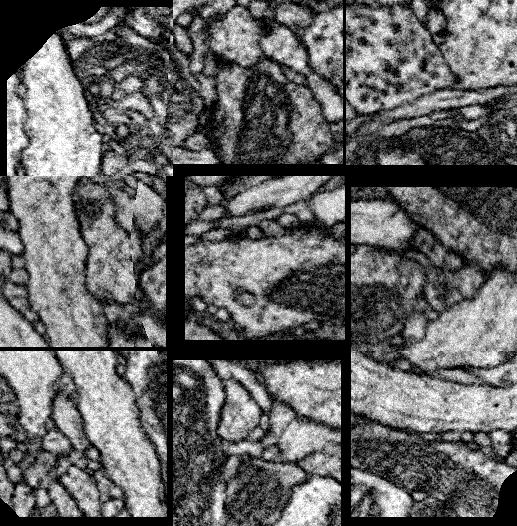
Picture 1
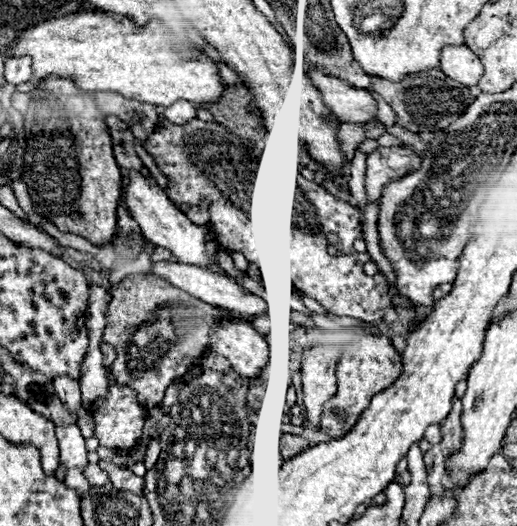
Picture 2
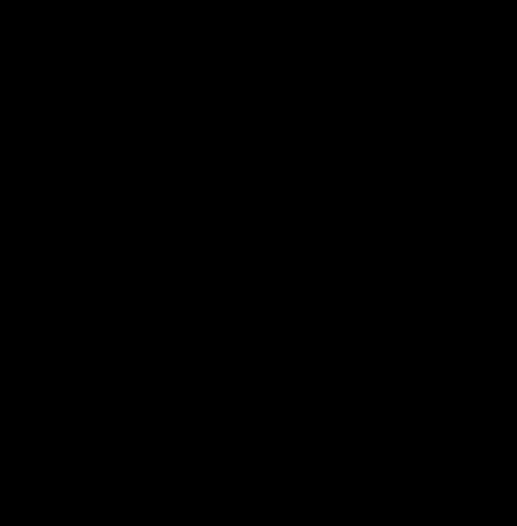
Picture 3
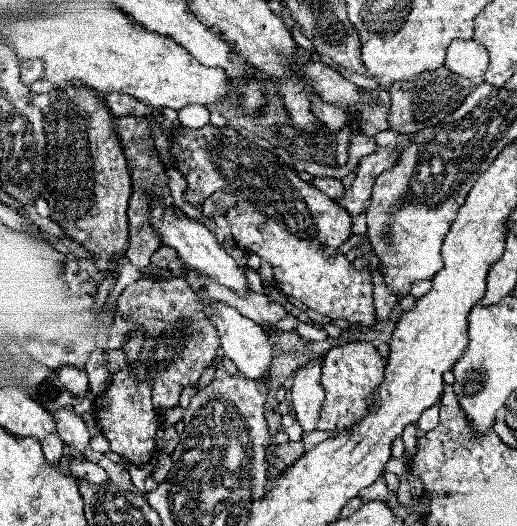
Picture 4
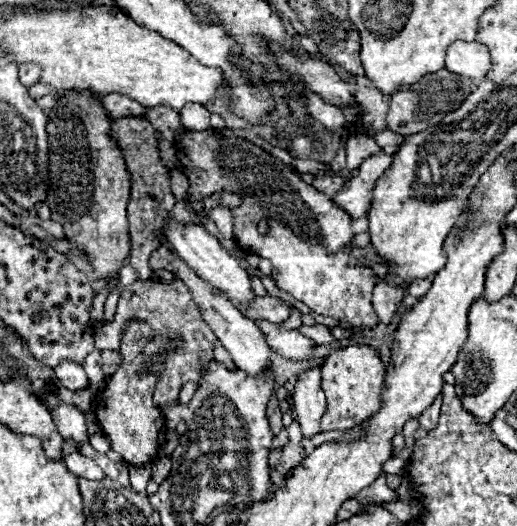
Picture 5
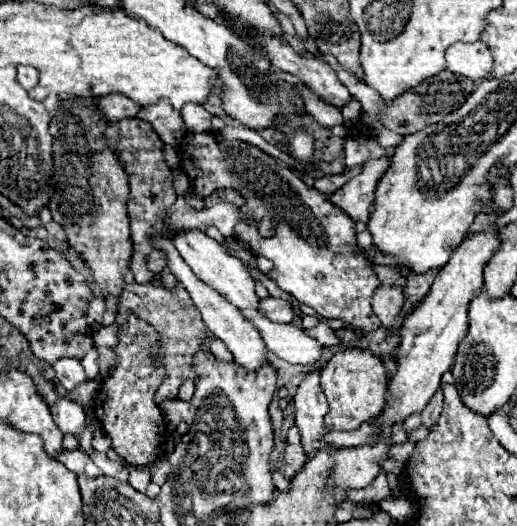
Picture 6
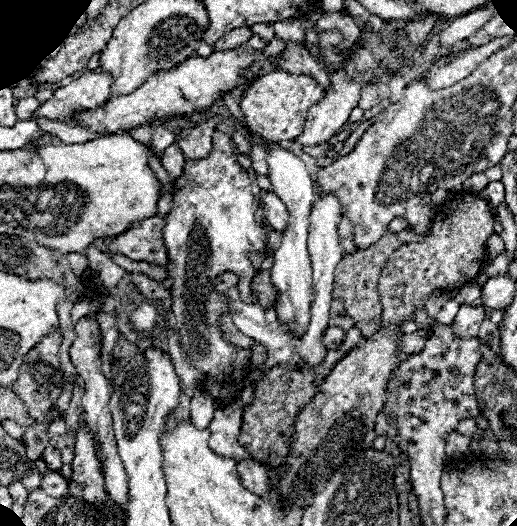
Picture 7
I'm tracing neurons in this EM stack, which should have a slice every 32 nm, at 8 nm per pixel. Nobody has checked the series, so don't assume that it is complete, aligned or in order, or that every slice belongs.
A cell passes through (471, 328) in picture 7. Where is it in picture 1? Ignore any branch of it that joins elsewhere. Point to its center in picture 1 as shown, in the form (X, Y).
(292, 15)

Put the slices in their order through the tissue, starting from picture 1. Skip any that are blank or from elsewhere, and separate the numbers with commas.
1, 2, 4, 5, 6, 7

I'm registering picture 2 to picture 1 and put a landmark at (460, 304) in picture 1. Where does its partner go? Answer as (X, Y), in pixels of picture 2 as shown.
(131, 95)

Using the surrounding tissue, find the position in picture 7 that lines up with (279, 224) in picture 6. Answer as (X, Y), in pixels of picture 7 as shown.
(217, 277)

